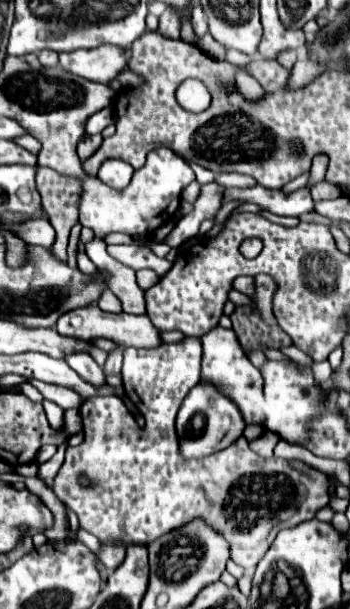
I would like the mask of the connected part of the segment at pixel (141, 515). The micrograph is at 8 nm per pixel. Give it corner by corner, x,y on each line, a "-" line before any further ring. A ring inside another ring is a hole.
184,337
178,343
164,343
160,349
124,349
124,365
122,365
122,381
128,399
142,411
146,419
144,429
134,429
126,433
106,433
100,437
92,435
84,437
78,447
66,449
66,459
54,477
54,493
58,499
66,503
74,513
78,513
80,527
96,535
98,539
114,539
130,543
150,543
160,535
188,523
194,517
204,517
214,529
220,529
228,539
232,549
232,559
244,567
254,569
258,561
268,551
276,533
284,527
294,527
302,521
314,519
316,511
328,505
328,477
324,473
302,473
298,475
298,483
290,489
290,465
282,459
262,459
258,457
244,437
236,439
236,445
214,453
210,457
198,461
184,461
180,457
178,439
174,431
174,415
180,409
184,397
190,389
200,381
200,361
202,361
202,344
198,337
-
78,473
86,473
94,485
82,487
78,485

